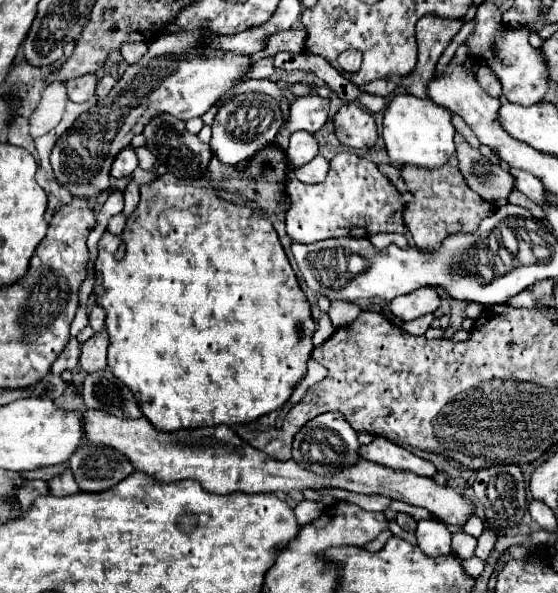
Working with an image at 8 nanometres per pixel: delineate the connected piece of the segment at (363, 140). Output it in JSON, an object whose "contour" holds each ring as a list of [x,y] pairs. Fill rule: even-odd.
{"contour":[[[345,103],[335,115],[335,133],[345,147],[369,149],[377,141],[377,127],[369,111]]]}

